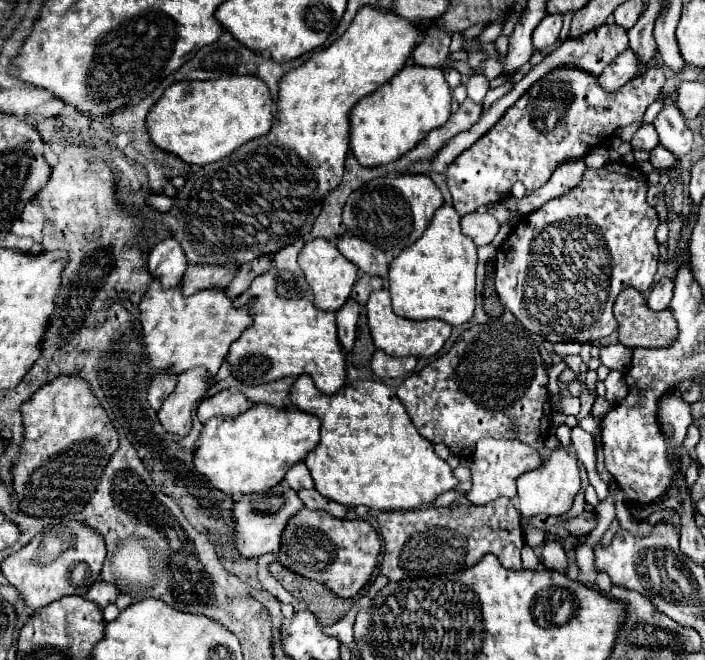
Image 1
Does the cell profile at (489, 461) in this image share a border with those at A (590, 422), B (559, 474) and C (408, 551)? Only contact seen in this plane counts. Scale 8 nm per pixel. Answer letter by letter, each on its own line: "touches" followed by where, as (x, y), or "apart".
A: apart
B: touches (524, 473)
C: touches (491, 501)

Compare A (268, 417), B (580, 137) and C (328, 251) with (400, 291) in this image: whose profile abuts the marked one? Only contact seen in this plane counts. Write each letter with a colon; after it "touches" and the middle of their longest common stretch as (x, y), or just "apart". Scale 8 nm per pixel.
A: apart
B: touches (455, 210)
C: apart

